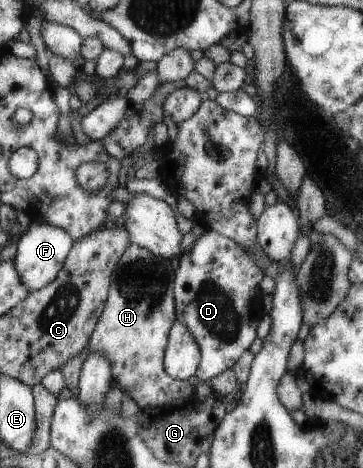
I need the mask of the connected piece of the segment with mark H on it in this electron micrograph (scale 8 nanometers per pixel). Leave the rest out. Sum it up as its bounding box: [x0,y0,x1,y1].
[89,243,194,409]

